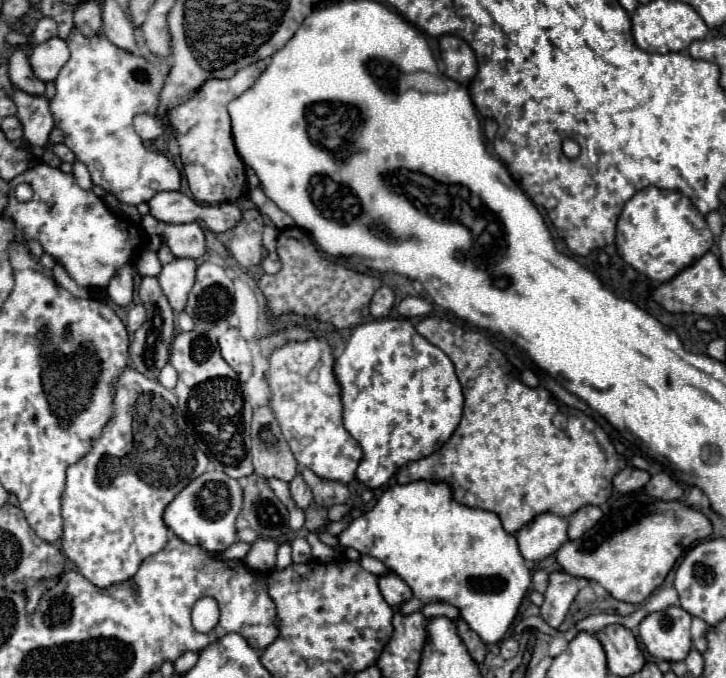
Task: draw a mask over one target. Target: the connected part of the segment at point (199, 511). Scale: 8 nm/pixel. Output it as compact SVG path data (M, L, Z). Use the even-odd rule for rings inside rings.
M208 471L192 479L164 509L166 527L184 543L198 545L208 553L222 553L236 543L234 521L242 509L242 489L236 479L222 471Z

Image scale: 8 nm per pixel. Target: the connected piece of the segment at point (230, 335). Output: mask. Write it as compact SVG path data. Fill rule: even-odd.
M228 329L220 339L220 353L224 361L236 371L240 381L248 381L252 373L252 353L246 339L240 335L238 329Z

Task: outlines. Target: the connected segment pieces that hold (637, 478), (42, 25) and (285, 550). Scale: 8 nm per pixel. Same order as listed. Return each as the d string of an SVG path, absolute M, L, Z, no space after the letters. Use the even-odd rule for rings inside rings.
M628 465L618 475L614 475L612 485L614 485L614 491L618 493L632 493L632 491L642 489L648 481L650 481L650 473Z
M42 17L32 35L34 35L36 43L44 43L44 41L58 35L58 25L56 25L56 21L52 17Z
M282 543L278 549L278 557L276 557L276 569L284 569L290 565L290 545Z

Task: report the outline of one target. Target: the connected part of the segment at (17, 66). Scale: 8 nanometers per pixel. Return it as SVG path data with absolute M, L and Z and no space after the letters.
M16 49L8 61L8 77L14 89L20 89L30 95L44 95L44 83L34 77L28 57L22 49Z

